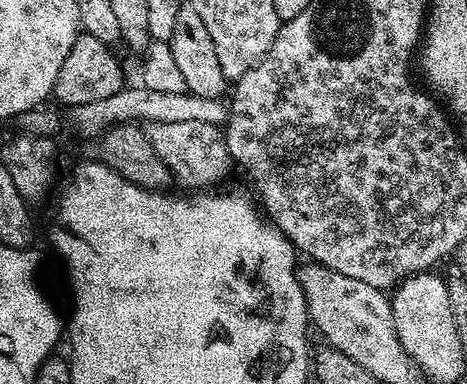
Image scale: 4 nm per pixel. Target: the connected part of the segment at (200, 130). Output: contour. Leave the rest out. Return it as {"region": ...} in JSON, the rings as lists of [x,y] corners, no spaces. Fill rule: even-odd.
{"region":[[[158,121],[148,122],[147,136],[155,155],[163,159],[163,163],[169,169],[174,178],[177,177],[185,185],[190,185],[193,191],[205,191],[216,181],[221,181],[229,173],[229,168],[234,168],[235,162],[229,156],[224,132],[218,126],[211,123],[199,123],[198,121],[188,121],[187,123],[159,123]]]}

